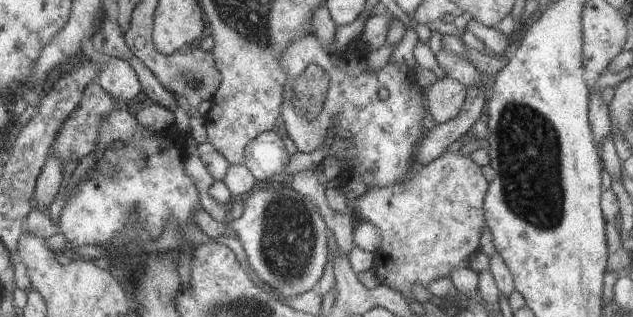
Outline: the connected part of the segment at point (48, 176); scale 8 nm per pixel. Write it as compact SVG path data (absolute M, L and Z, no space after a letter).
M49 154L41 175L37 177L37 185L35 185L35 191L33 192L35 206L49 209L51 203L53 203L53 200L59 193L63 172L63 167L59 165L59 161Z

